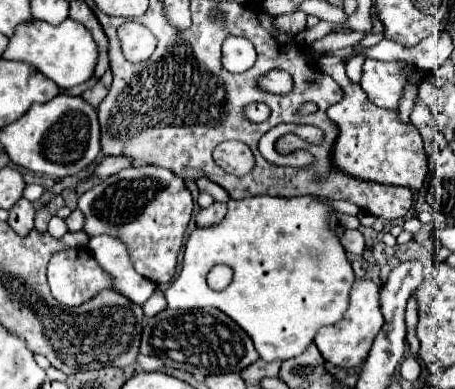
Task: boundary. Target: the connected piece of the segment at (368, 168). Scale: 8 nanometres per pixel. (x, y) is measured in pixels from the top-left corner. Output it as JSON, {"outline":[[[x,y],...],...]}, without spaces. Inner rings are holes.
{"outline":[[[321,56],[321,70],[335,78],[335,82],[343,88],[345,96],[341,102],[330,106],[326,113],[339,126],[339,136],[331,150],[333,168],[377,184],[389,186],[405,186],[409,190],[419,190],[427,176],[427,152],[421,142],[421,134],[415,126],[399,120],[399,110],[387,110],[375,106],[363,88],[351,82],[345,74],[345,60],[337,56]]]}

